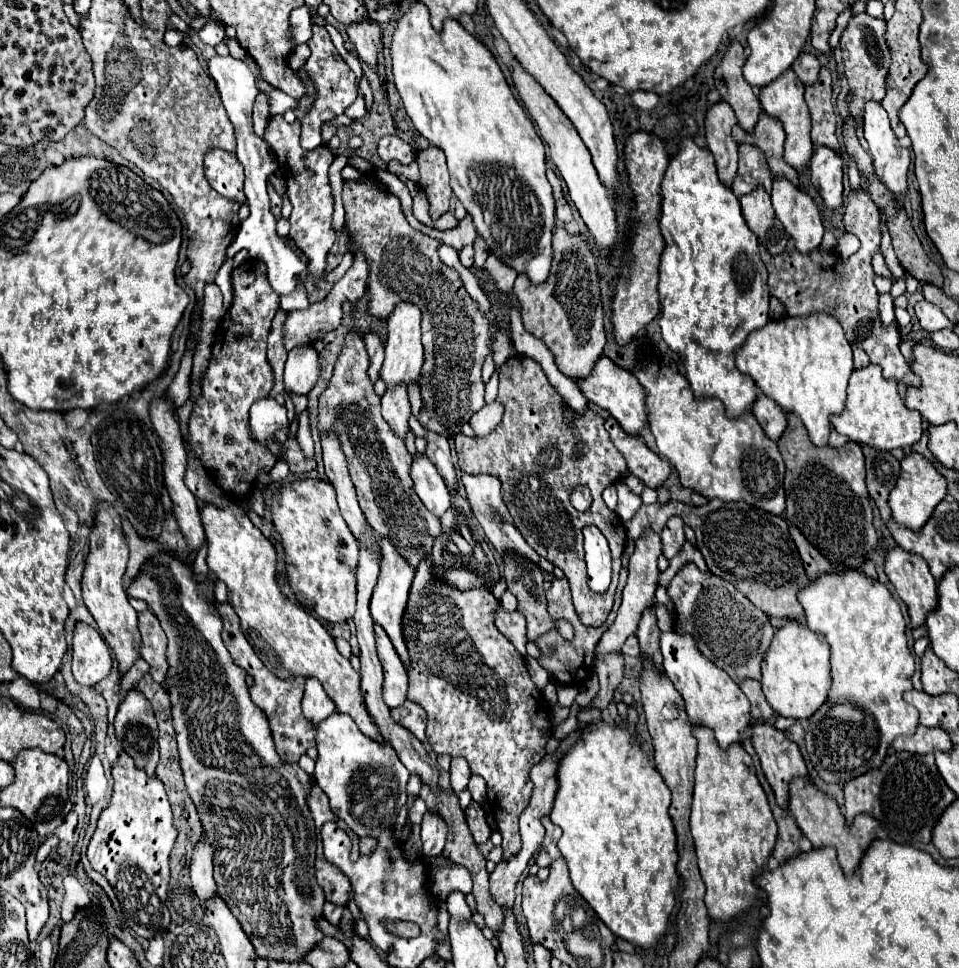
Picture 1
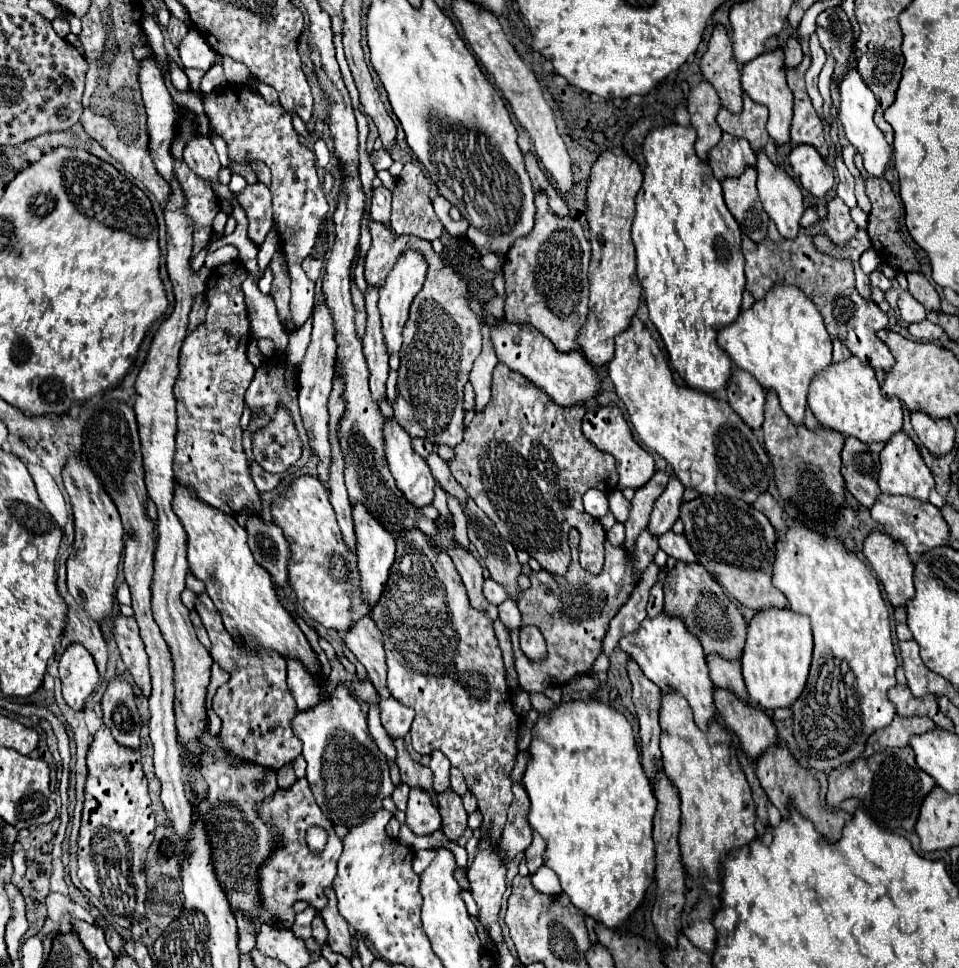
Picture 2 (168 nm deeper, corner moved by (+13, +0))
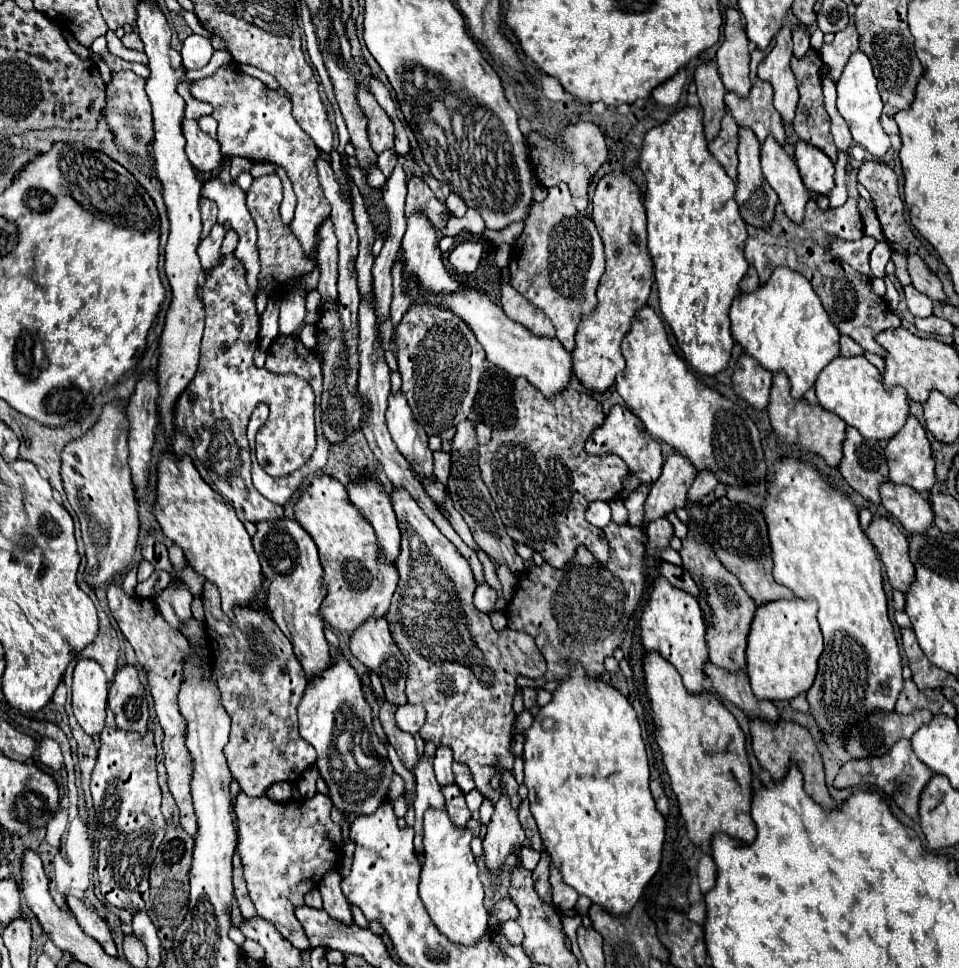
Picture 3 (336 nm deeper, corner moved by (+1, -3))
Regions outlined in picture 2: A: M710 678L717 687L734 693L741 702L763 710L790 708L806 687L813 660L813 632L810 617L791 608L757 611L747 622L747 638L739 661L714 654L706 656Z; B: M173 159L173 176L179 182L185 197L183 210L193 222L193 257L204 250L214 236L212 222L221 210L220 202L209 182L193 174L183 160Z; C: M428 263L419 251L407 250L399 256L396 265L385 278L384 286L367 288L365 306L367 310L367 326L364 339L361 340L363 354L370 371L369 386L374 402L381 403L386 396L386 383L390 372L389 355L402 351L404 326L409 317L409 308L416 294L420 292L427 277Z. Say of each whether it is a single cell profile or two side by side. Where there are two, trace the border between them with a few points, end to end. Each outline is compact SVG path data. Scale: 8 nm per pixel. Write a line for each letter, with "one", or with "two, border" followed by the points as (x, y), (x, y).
A: two, border (739, 660), (742, 678), (751, 702)
B: one
C: two, border (379, 289), (376, 305), (380, 314), (383, 344), (388, 355)

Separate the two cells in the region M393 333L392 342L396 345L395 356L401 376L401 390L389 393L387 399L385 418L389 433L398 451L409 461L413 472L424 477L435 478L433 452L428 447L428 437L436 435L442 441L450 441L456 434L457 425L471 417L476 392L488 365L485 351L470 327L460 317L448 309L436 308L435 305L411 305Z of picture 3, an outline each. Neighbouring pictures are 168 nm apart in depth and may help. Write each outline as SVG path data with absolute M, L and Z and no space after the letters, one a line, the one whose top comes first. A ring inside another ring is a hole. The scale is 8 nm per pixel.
M411 305L393 333L401 391L414 418L428 436L452 440L457 425L472 415L476 392L488 365L482 345L460 317L435 305Z
M404 392L389 393L385 418L390 436L398 451L409 461L413 472L435 478L433 452L428 447L428 434L416 419L408 405Z

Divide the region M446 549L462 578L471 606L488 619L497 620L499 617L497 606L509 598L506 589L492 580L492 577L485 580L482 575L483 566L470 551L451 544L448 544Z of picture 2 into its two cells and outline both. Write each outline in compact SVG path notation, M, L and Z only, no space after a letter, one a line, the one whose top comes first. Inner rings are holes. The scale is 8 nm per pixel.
M448 544L446 549L462 578L471 606L486 615L488 619L497 620L499 617L497 606L486 601L483 594L485 578L482 575L483 566L480 565L480 561L462 547Z
M492 577L485 580L483 584L483 594L484 597L486 597L486 601L496 606L504 602L506 598L509 598L506 589L504 589L502 585L497 584L495 580L492 580Z

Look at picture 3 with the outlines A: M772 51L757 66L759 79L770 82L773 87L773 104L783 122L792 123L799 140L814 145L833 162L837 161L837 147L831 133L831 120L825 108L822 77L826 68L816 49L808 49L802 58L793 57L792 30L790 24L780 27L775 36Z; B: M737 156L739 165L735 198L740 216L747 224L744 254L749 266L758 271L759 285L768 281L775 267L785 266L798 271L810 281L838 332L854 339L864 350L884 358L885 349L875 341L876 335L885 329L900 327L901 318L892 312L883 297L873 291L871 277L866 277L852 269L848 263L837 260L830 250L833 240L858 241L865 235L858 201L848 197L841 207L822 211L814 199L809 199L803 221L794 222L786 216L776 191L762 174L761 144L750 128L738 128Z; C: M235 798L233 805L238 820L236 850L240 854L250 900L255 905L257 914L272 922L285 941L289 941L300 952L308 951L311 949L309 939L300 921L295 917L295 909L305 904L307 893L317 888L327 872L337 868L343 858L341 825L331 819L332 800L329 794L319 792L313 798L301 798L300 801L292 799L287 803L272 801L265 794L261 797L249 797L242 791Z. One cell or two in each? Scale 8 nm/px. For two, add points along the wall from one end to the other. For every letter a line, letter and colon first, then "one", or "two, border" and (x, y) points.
A: two, border (793, 57), (790, 60), (790, 68), (796, 81), (798, 99), (792, 122)
B: two, border (778, 201), (774, 207), (773, 217), (765, 227), (747, 224)
C: one

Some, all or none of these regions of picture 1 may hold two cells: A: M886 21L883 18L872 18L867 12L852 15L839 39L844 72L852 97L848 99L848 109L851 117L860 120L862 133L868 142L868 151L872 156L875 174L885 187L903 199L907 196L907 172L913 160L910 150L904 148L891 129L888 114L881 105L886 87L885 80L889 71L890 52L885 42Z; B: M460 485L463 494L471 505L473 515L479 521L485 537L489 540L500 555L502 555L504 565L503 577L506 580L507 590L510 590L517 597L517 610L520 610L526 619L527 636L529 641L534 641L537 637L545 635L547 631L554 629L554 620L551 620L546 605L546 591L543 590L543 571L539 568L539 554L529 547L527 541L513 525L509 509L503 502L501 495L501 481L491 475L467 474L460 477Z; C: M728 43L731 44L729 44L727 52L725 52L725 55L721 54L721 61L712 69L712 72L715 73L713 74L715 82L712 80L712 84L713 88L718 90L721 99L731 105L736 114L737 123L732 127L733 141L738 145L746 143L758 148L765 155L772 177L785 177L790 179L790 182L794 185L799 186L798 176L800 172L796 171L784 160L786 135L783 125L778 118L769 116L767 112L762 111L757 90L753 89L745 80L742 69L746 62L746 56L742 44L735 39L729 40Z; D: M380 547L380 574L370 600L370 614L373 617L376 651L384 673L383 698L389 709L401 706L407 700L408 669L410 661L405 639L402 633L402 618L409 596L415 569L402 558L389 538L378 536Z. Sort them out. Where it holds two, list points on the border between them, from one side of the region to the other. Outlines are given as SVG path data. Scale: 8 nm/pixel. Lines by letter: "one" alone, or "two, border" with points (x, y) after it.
A: two, border (879, 101), (875, 98), (870, 98), (863, 105), (861, 120)
B: two, border (502, 555), (507, 550), (517, 550), (537, 563)
C: two, border (761, 110), (750, 131), (747, 131), (737, 123)
D: two, border (375, 624), (378, 624), (384, 630), (407, 669)

